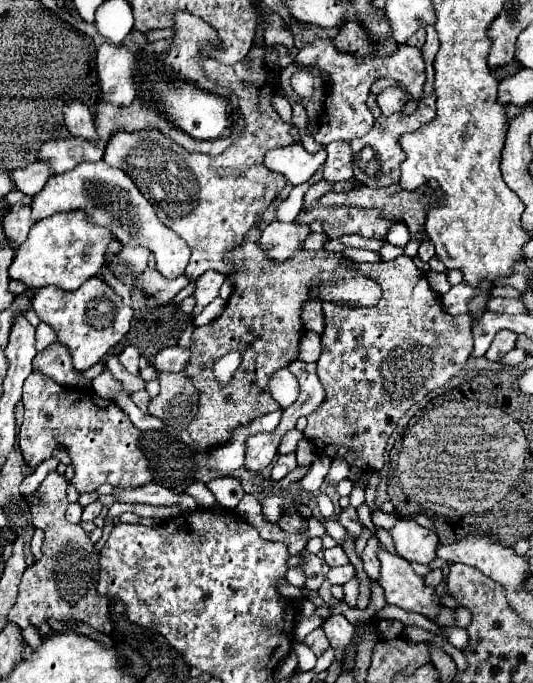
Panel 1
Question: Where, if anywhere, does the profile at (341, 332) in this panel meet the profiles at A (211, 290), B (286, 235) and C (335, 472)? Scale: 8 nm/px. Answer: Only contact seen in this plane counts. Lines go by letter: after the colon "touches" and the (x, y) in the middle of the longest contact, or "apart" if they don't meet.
A: apart
B: apart
C: touches (343, 460)

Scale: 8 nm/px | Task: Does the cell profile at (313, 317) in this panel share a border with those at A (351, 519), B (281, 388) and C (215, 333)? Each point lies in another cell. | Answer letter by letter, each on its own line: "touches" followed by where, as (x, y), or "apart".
A: apart
B: apart
C: touches (305, 305)

